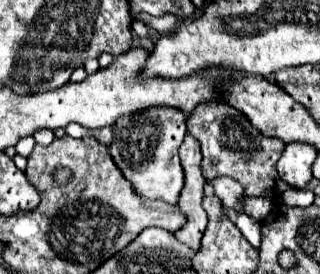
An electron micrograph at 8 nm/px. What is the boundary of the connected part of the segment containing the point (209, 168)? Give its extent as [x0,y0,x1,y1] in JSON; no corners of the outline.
[186,101,288,199]

